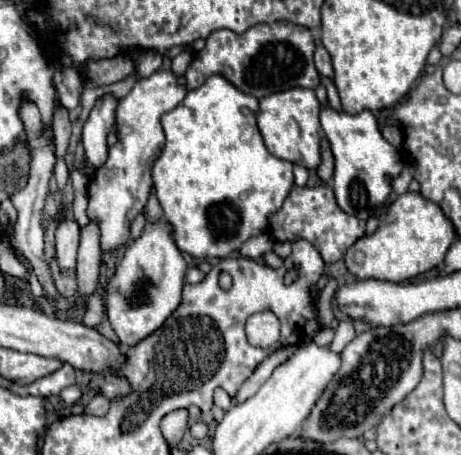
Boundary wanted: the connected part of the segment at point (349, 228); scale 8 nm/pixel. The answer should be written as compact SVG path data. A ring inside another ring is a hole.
M322 184L316 188L294 186L294 190L286 198L284 206L270 218L268 234L276 242L284 242L284 240L294 242L294 240L306 238L322 254L324 262L330 264L330 262L338 262L346 254L346 250L358 238L362 238L366 234L366 222L362 222L360 218L354 218L352 214L346 214L344 210L338 210L332 186L328 186L328 184Z

